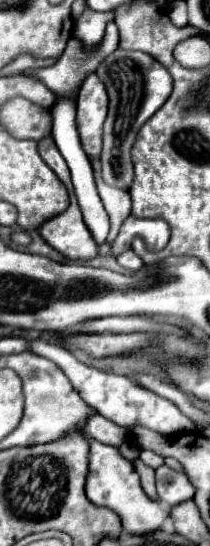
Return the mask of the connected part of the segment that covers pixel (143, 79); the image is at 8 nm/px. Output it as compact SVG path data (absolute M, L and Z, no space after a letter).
M119 46L109 54L97 68L97 76L107 88L109 94L109 114L105 120L103 132L103 152L101 152L101 176L103 182L121 190L127 190L133 180L131 164L131 146L135 136L145 120L149 120L169 98L171 94L171 76L165 72L165 66L159 64L153 56L145 52L127 52L121 50L128 46Z

